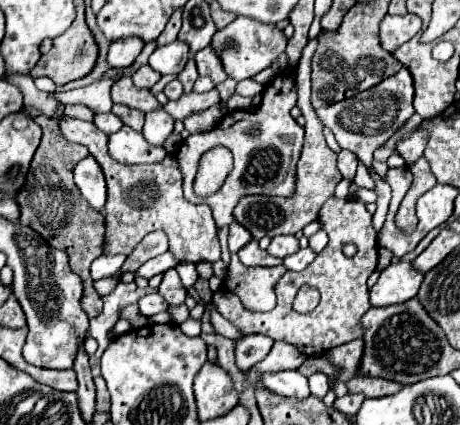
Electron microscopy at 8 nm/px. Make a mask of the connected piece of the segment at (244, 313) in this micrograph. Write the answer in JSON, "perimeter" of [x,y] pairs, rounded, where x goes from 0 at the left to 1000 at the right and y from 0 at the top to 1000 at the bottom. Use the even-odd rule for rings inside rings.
{"perimeter":[[[720,461],[698,485],[689,518],[698,527],[698,541],[711,546],[715,574],[663,635],[620,640],[620,649],[598,673],[602,720],[589,734],[533,729],[524,706],[498,687],[463,692],[463,715],[472,734],[489,744],[507,767],[515,767],[528,786],[576,786],[593,800],[620,800],[654,824],[663,838],[707,833],[728,814],[789,791],[785,744],[807,725],[798,654],[820,631],[820,541],[811,536],[807,504],[798,499],[793,475]],[[754,569],[776,574],[776,598],[767,607],[750,607],[741,593],[741,579]],[[659,668],[685,673],[698,687],[693,720],[672,739],[646,739],[633,720],[646,682]]]}

